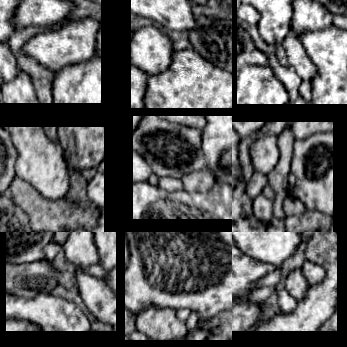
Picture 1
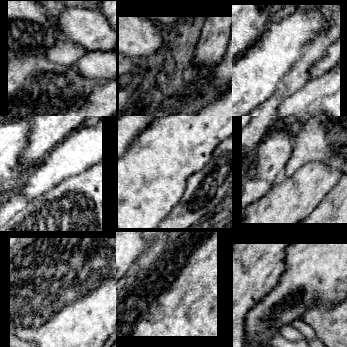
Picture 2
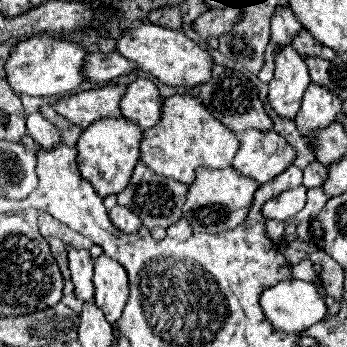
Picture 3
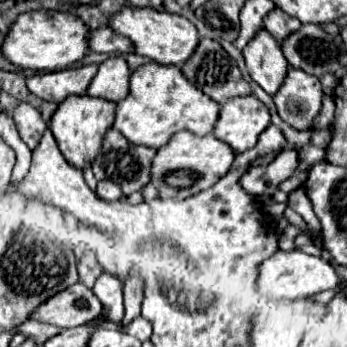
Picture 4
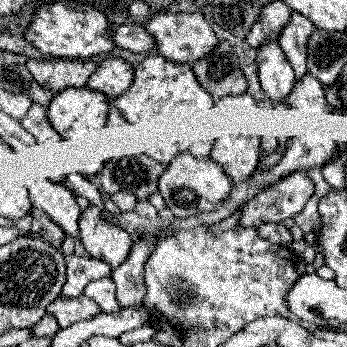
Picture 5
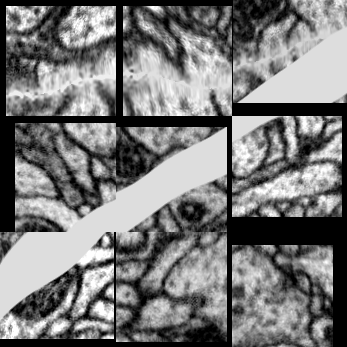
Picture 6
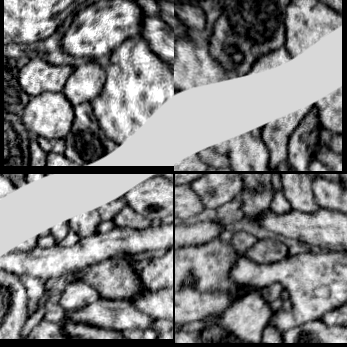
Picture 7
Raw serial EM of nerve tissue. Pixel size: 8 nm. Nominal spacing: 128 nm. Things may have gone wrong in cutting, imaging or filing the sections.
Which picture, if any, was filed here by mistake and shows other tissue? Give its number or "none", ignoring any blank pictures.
2

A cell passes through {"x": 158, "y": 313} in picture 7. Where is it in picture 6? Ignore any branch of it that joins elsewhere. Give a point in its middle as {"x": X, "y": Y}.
{"x": 155, "y": 314}

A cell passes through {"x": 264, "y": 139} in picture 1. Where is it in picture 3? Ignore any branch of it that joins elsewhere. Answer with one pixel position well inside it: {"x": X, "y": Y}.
{"x": 283, "y": 208}

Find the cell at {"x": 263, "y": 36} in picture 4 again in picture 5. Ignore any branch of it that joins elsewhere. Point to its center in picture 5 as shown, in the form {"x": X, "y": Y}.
{"x": 277, "y": 77}

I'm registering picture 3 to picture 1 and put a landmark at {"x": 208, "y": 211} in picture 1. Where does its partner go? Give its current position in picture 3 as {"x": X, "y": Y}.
{"x": 199, "y": 260}

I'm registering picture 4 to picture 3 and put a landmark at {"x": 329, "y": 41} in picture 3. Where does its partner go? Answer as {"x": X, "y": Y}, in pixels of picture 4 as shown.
{"x": 298, "y": 2}

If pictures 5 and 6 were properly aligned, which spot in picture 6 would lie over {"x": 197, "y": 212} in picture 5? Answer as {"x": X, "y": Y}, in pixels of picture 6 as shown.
{"x": 211, "y": 224}

